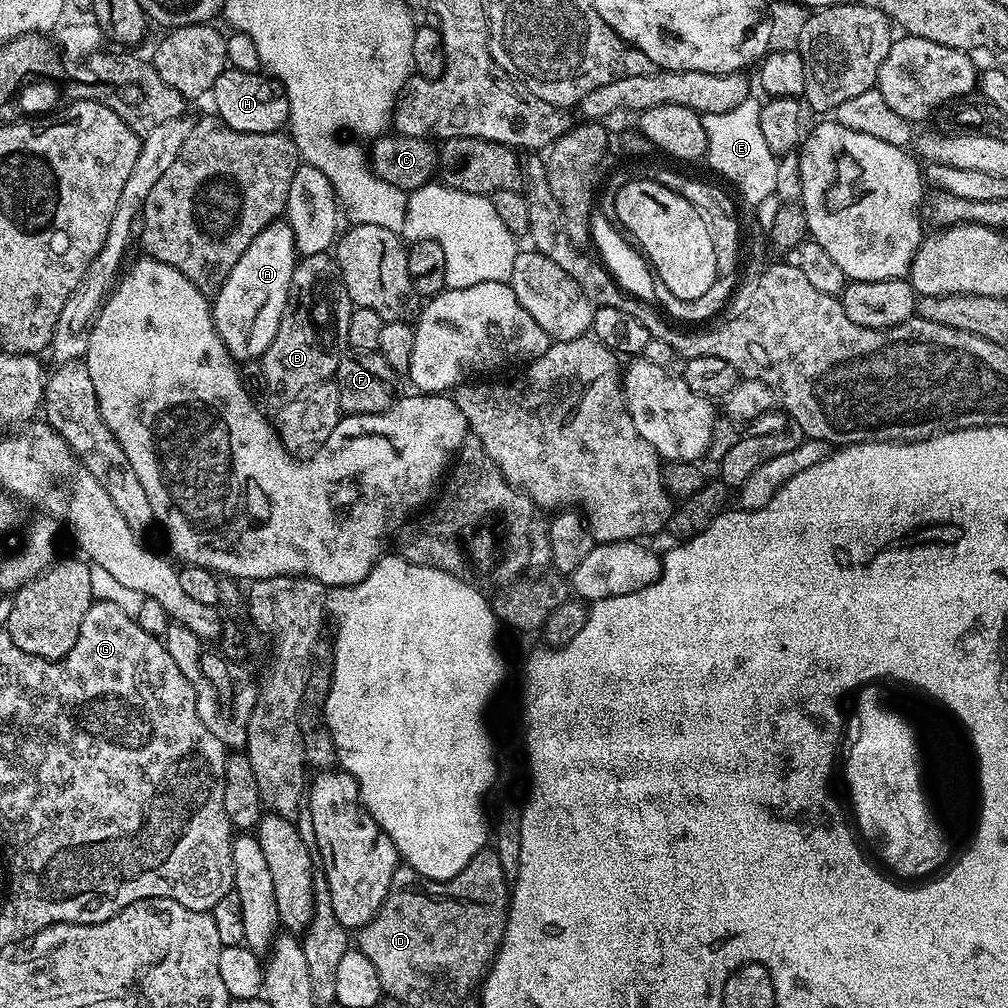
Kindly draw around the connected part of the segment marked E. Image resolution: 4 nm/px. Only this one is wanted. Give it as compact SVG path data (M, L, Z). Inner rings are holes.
M749 96L732 110L706 112L701 115L706 131L706 164L724 176L742 195L743 200L756 206L774 194L779 159L772 152L761 130L761 99Z

